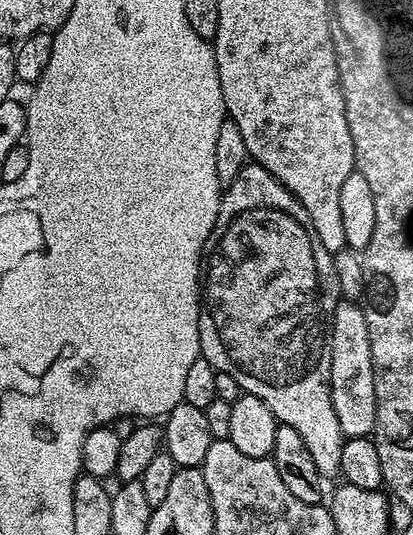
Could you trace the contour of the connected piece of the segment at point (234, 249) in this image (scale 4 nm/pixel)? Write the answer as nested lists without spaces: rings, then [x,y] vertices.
[[[251,161],[245,164],[236,180],[229,187],[227,184],[223,192],[218,217],[202,256],[200,353],[216,372],[230,373],[230,377],[238,381],[241,392],[266,401],[277,424],[290,425],[290,429],[302,436],[320,475],[336,477],[340,475],[342,445],[346,438],[330,401],[328,336],[332,329],[332,312],[341,298],[337,260],[305,222],[308,214],[298,200],[269,171],[262,169],[262,165]]]

